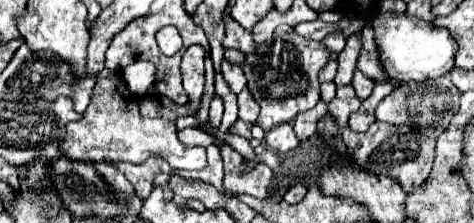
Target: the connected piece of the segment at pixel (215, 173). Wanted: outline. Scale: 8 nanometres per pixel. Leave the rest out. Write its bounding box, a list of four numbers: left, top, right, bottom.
[173,146,223,192]

